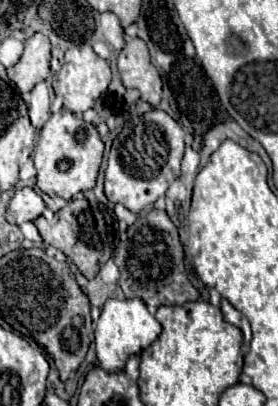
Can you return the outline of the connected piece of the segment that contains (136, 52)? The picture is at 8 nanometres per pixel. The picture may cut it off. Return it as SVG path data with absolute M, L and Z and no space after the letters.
M126 36L126 46L118 54L118 72L126 88L140 90L142 100L150 102L152 106L160 104L162 80L150 62L146 44L140 38Z

